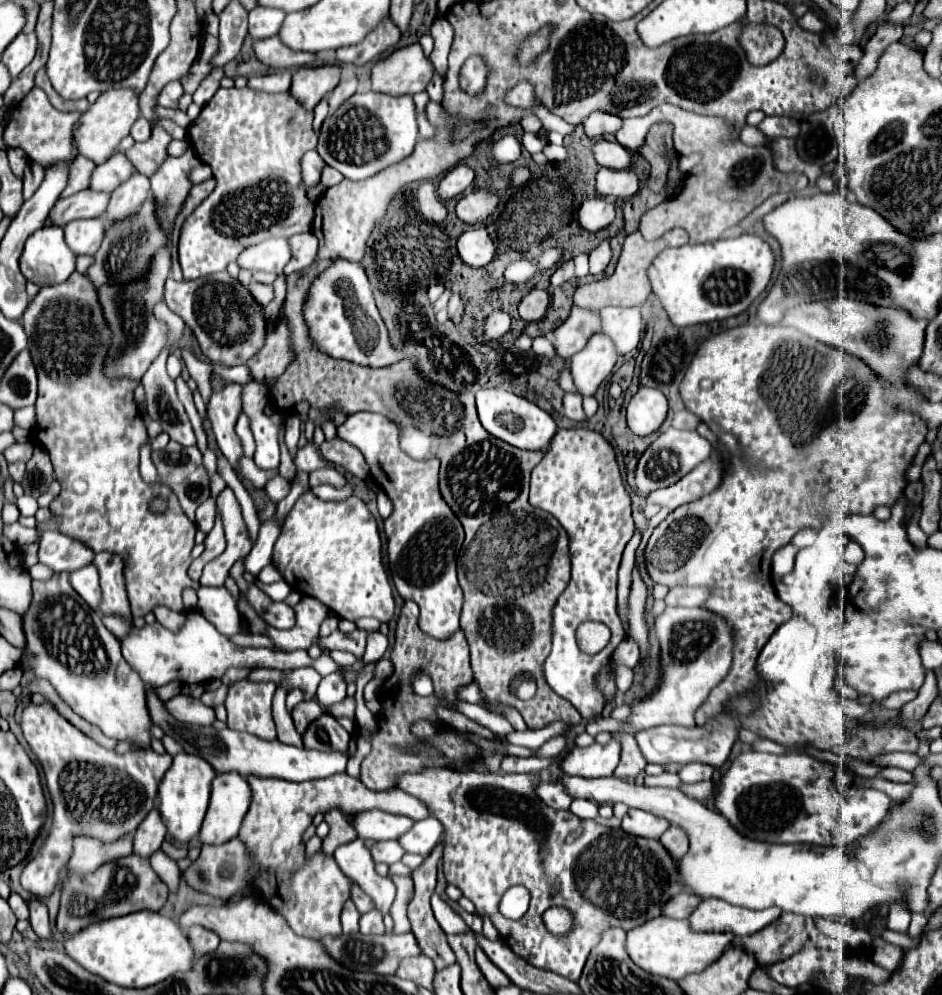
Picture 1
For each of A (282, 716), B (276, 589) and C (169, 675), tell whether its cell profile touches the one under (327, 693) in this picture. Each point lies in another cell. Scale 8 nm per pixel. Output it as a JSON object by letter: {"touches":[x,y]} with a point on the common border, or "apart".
{"A":"apart","B":"apart","C":{"touches":[329,673]}}

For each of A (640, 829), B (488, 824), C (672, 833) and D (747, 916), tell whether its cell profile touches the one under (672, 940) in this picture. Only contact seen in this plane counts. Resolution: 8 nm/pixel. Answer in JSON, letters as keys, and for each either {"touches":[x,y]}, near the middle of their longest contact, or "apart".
{"A":"apart","B":{"touches":[644,922]},"C":"apart","D":{"touches":[708,931]}}

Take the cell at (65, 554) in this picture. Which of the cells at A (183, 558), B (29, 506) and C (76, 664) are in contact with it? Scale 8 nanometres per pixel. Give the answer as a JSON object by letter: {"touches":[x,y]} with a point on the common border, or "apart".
{"A":{"touches":[69,536]},"B":"apart","C":{"touches":[61,571]}}

